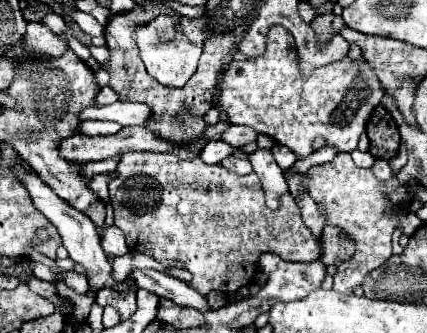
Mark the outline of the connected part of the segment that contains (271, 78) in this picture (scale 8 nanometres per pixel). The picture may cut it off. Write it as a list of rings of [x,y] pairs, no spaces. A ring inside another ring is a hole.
[[[276,25],[268,33],[268,47],[262,57],[250,61],[232,61],[220,79],[220,107],[228,113],[232,125],[248,125],[258,133],[272,137],[276,143],[286,145],[296,159],[306,159],[314,153],[314,139],[324,137],[328,147],[336,147],[338,153],[352,153],[358,145],[358,137],[366,131],[370,113],[380,105],[384,89],[368,61],[354,61],[344,57],[342,61],[316,69],[308,79],[300,77],[296,61],[292,61],[292,39],[284,27]]]

